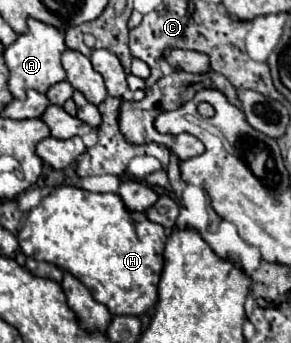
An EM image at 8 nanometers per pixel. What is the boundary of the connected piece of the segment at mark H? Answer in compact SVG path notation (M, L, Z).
M61 186L53 194L41 200L41 204L29 210L23 228L17 234L19 248L25 256L47 260L65 272L77 276L93 294L93 298L109 308L111 314L141 316L157 304L157 284L165 266L165 230L151 222L143 212L131 212L121 202L119 194L93 194L73 186Z

